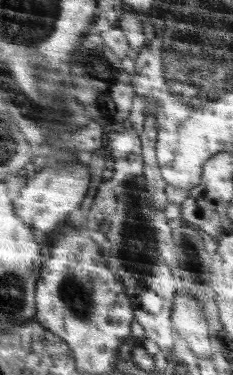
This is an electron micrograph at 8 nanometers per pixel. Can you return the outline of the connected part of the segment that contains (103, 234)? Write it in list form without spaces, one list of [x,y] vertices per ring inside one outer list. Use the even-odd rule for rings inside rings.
[[[126,126],[121,132],[111,131],[108,134],[108,149],[114,161],[113,176],[103,179],[98,192],[93,199],[93,205],[87,213],[87,231],[100,244],[104,260],[109,268],[124,280],[127,294],[135,306],[136,320],[144,329],[144,335],[153,340],[164,355],[173,351],[173,345],[178,337],[172,327],[171,314],[178,286],[182,285],[178,269],[177,249],[173,245],[172,230],[166,219],[166,211],[155,212],[152,209],[152,198],[147,192],[145,177],[143,177],[143,157],[140,135],[134,128]]]

